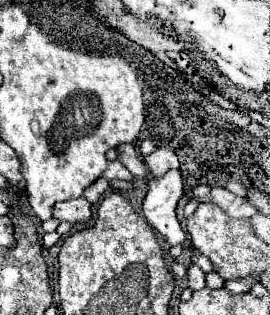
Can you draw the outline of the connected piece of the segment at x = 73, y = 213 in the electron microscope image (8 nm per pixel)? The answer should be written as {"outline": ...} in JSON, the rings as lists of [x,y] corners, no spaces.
{"outline":[[[73,198],[65,202],[57,202],[53,206],[53,218],[65,220],[65,222],[85,222],[91,218],[91,208],[85,198]]]}

